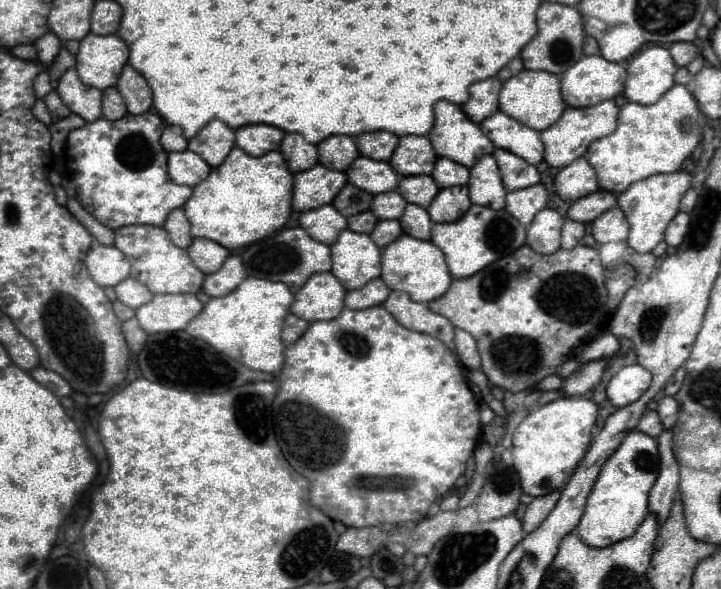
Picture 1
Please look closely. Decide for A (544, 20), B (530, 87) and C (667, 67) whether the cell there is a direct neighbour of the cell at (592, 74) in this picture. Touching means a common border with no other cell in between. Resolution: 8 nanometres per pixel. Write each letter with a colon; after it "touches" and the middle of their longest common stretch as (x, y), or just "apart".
A: touches (572, 65)
B: touches (561, 92)
C: touches (626, 77)

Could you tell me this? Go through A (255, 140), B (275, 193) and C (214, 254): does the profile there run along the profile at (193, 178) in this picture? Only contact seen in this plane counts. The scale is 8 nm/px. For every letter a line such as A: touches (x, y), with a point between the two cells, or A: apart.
A: apart
B: touches (203, 179)
C: apart

